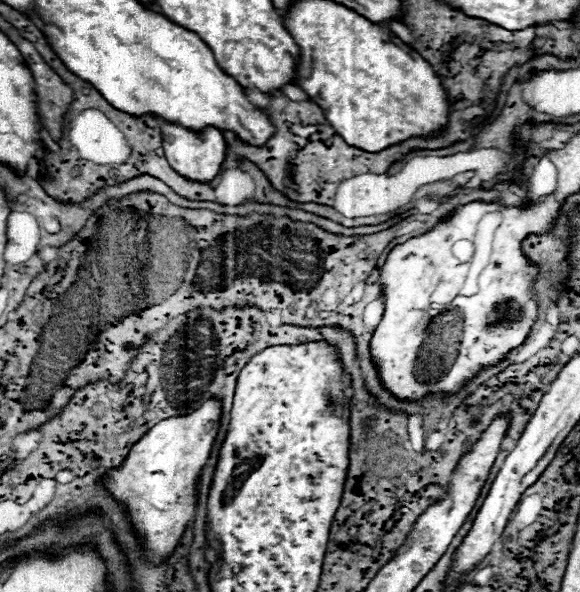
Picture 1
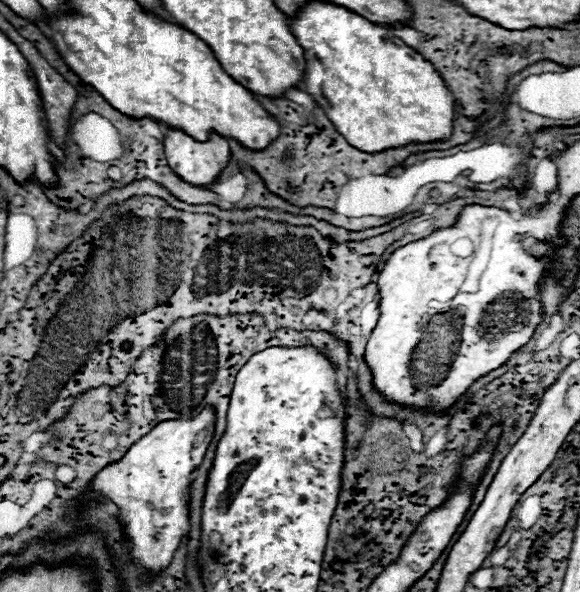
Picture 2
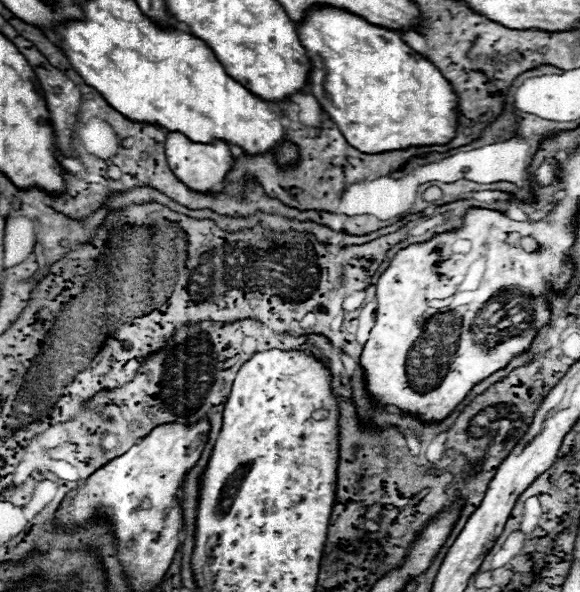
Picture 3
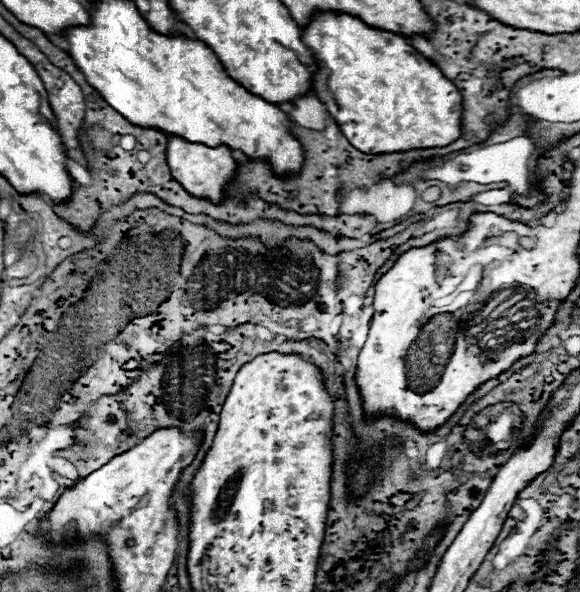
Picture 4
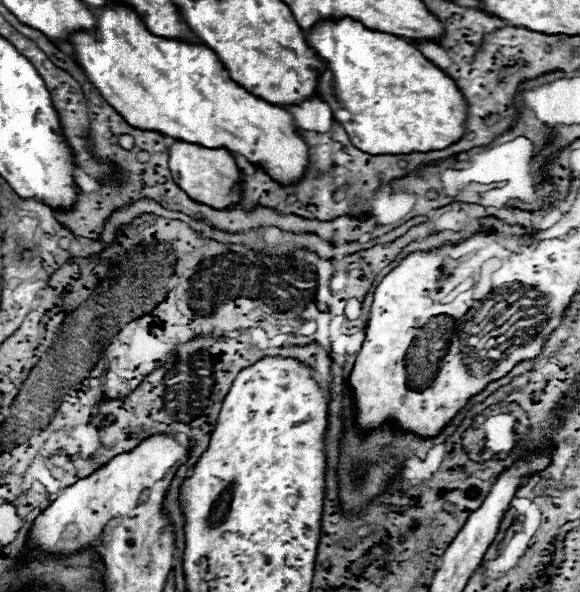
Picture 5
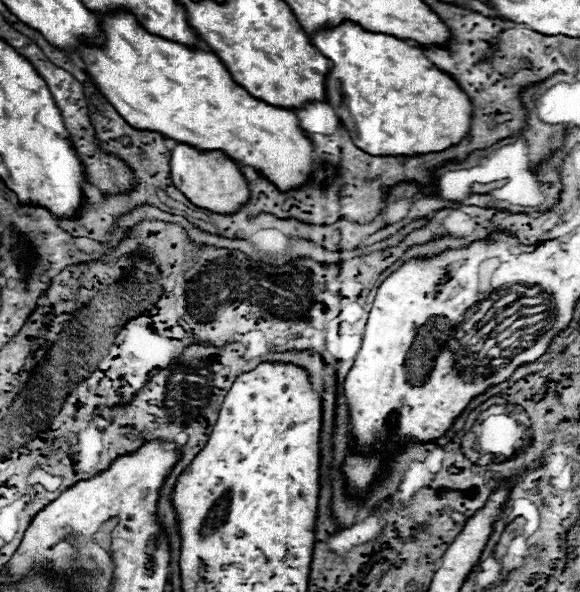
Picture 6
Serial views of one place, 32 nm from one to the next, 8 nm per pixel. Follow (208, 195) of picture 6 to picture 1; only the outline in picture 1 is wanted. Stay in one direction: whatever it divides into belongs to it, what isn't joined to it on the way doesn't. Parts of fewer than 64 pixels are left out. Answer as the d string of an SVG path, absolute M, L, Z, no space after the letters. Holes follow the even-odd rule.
M164 122L164 154L168 158L168 164L180 174L184 176L186 180L194 180L194 182L210 182L222 162L226 160L226 154L228 154L228 144L222 136L222 132L218 132L216 128L208 128L204 132L204 140L198 138L196 134L192 134L190 130L182 128L182 126L176 126L176 124L168 124Z

